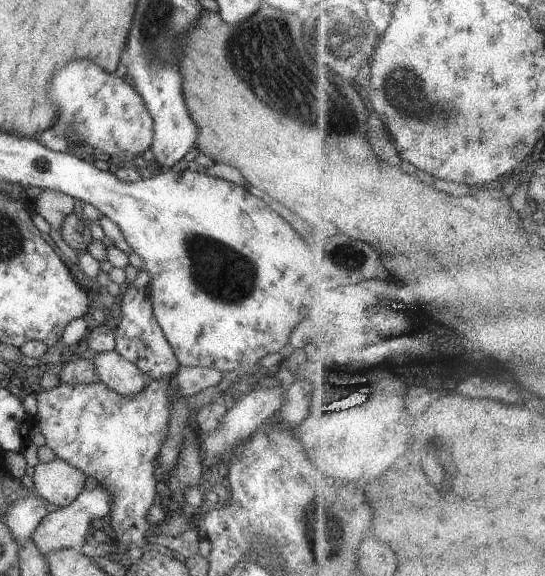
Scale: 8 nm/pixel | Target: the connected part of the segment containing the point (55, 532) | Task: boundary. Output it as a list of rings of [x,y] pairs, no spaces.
[[[98,483],[92,490],[84,489],[79,492],[75,499],[64,508],[59,507],[53,512],[47,512],[31,534],[31,540],[37,546],[39,553],[47,554],[51,550],[79,548],[84,543],[87,529],[90,528],[93,520],[96,518],[106,520],[113,502],[111,496],[113,496],[111,490],[107,490],[105,486]]]

